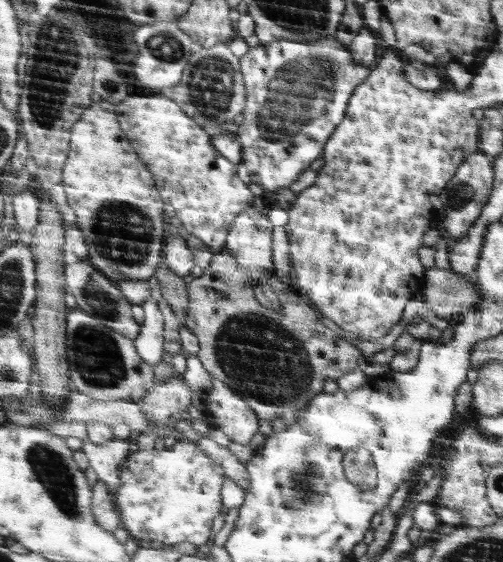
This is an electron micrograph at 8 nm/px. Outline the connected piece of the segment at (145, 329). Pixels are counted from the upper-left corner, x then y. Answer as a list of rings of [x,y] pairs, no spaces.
[[[149,297],[141,303],[145,315],[139,336],[134,340],[138,353],[149,364],[155,365],[162,361],[164,344],[164,320],[156,301]]]

